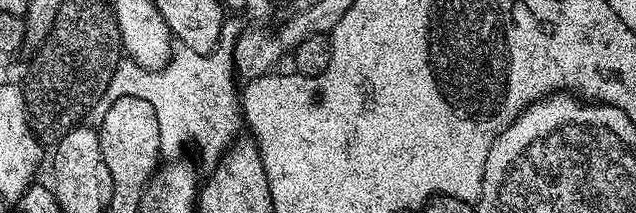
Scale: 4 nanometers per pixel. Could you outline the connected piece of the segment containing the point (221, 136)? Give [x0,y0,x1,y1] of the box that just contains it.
[88,18,244,161]

